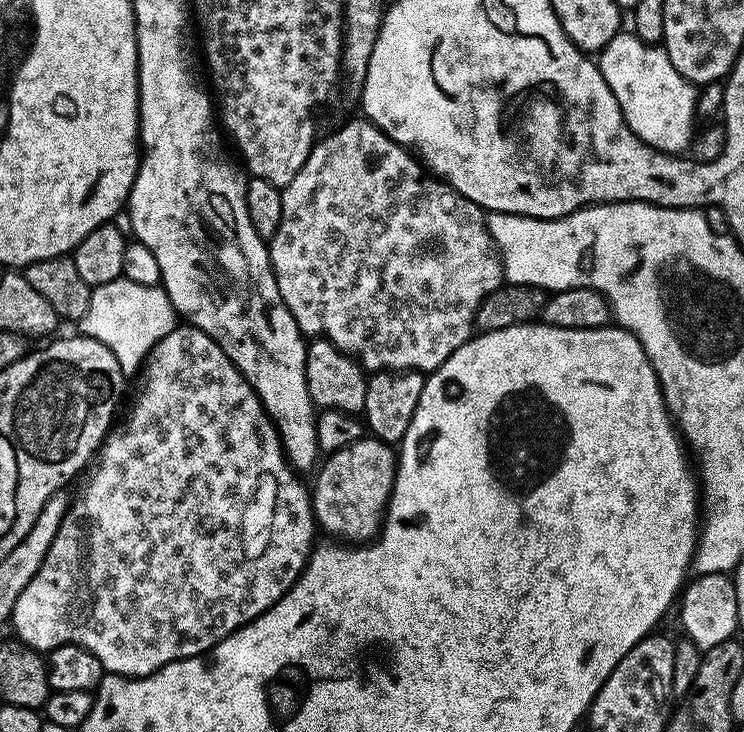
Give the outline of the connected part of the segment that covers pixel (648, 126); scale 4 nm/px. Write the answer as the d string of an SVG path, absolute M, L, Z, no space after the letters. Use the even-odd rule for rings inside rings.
M621 30L616 33L614 38L610 38L610 42L604 47L603 52L599 53L598 67L622 110L626 126L639 140L646 142L651 148L657 148L659 152L684 154L687 153L684 152L687 148L689 151L694 140L696 122L698 122L698 88L686 78L682 78L682 74L678 74L678 70L674 70L663 47L648 44L640 36L637 36L635 31Z

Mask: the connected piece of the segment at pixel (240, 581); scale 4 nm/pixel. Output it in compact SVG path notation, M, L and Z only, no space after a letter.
M176 327L152 348L142 369L143 376L144 385L124 425L120 429L117 427L99 449L96 469L94 464L88 485L81 490L77 500L75 497L69 503L54 542L37 574L19 594L10 621L11 628L16 630L15 637L32 651L46 654L64 644L80 645L99 658L106 672L129 678L148 676L175 660L211 653L215 644L222 643L227 636L231 637L244 624L257 620L291 590L292 583L300 577L308 557L314 551L312 539L318 533L309 489L306 484L304 488L300 481L303 479L288 463L284 448L280 445L280 434L268 417L268 412L234 362L230 362L228 355L207 334L200 328Z

